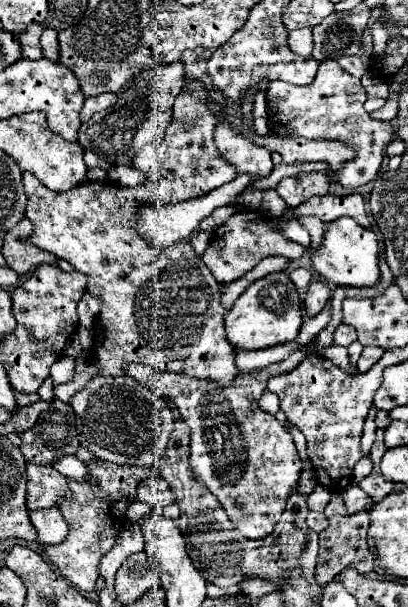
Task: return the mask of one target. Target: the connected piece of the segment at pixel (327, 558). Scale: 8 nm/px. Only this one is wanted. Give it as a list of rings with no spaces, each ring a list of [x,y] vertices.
[[[338,524],[320,532],[320,554],[316,562],[316,582],[326,586],[336,574],[346,568],[356,568],[360,574],[374,570],[374,552],[366,542],[368,528]]]

